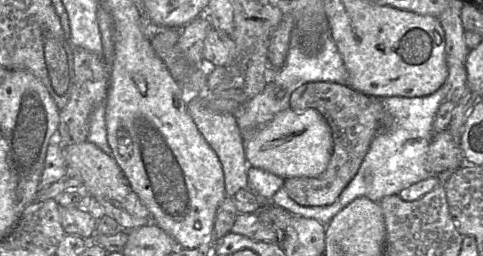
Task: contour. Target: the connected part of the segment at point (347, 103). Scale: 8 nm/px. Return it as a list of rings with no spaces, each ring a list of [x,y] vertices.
[[[309,82],[298,87],[290,97],[289,108],[295,112],[315,109],[329,124],[332,131],[333,151],[326,170],[317,177],[284,179],[289,197],[301,206],[333,204],[357,174],[375,136],[386,129],[390,116],[382,99],[355,91],[348,85],[332,82]]]

